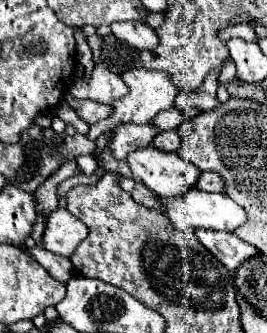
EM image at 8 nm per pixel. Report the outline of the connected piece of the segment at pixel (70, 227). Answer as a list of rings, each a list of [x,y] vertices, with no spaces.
[[[58,208],[48,216],[46,232],[44,232],[44,248],[70,258],[76,246],[88,236],[88,226],[84,226],[76,216],[68,214],[68,210]]]

